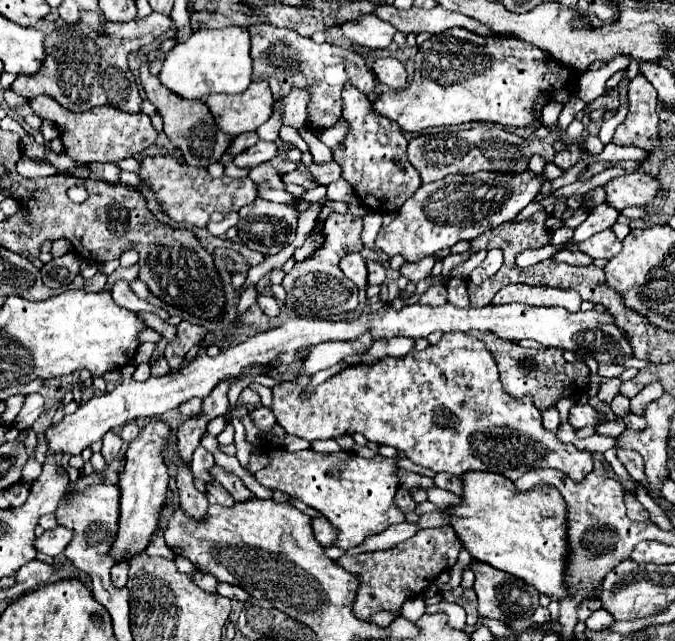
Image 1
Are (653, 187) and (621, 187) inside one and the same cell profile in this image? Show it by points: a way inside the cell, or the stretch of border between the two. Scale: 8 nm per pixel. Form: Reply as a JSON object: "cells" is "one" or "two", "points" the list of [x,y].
{"cells":"one","points":[[637,185]]}

